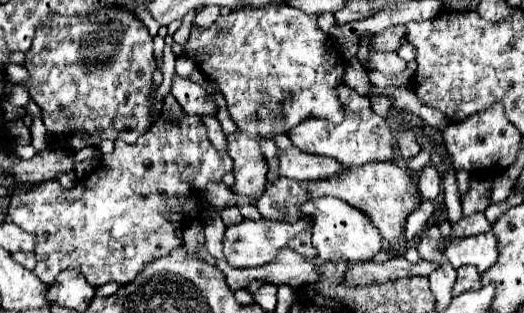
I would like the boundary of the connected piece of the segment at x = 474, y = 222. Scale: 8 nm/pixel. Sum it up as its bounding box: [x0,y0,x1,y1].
[453,213,493,237]

